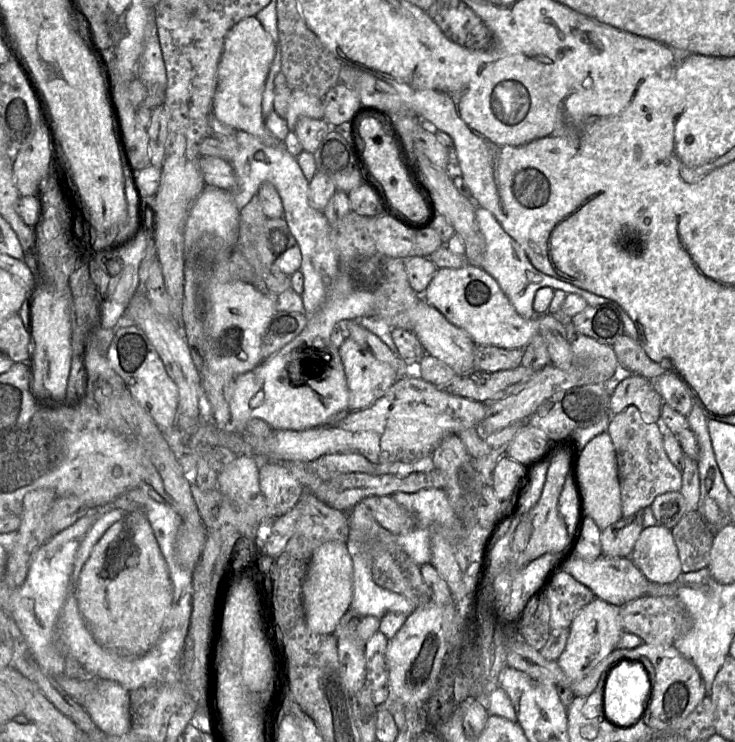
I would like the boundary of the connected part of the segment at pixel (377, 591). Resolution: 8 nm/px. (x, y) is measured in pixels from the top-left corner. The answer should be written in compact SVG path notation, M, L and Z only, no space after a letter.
M360 545L349 550L353 566L352 600L350 607L362 616L381 618L387 613L411 615L416 607L405 596L378 586L372 577L371 562Z

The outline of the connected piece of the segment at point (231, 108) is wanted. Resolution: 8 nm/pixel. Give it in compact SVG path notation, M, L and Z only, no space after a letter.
M254 16L236 23L227 33L217 68L213 114L224 125L257 137L267 146L283 144L266 127L262 99L266 80L276 53L275 43Z

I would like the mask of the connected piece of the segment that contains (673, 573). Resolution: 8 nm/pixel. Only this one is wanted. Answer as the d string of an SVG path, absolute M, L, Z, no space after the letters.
M663 525L650 526L642 530L630 559L651 582L674 582L682 573L671 529Z

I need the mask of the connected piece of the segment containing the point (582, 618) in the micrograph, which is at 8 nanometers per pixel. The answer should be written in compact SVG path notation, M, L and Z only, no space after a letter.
M594 598L572 620L565 648L557 659L558 665L570 679L581 680L617 648L624 632L618 608L604 600Z

